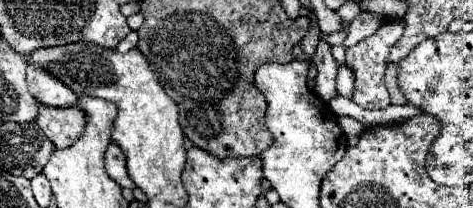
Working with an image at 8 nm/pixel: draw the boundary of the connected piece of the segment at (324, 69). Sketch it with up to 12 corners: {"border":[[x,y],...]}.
{"border":[[318,41],[316,93],[322,101],[336,95],[336,69],[330,43]]}

